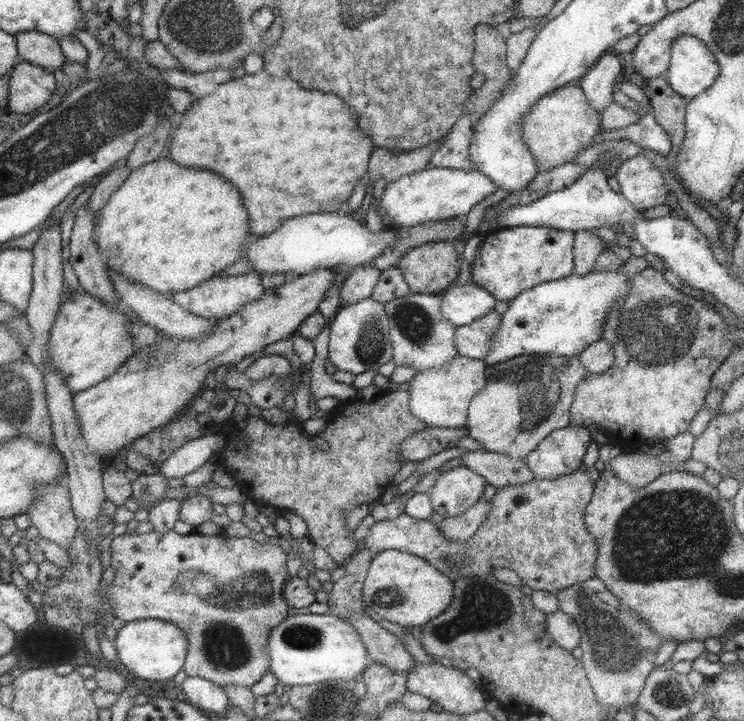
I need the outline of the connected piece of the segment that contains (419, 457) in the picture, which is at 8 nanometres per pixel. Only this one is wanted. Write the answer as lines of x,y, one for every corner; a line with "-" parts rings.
426,427
418,431
401,444
401,459
403,463
422,461
447,448
456,447
463,436
469,434
466,427
442,428

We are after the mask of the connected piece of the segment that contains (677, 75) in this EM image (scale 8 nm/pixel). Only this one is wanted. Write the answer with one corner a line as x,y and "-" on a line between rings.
683,34
672,43
670,66
665,75
672,90
681,97
688,100
706,92
716,82
720,71
721,66
714,53
699,38

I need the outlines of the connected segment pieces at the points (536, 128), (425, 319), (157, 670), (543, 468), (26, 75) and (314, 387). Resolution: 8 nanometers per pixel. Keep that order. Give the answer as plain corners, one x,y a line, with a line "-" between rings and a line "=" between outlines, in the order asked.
571,82
545,94
537,100
521,122
524,144
536,157
540,171
570,162
580,152
580,145
588,145
601,132
602,117
590,105
578,82
=
408,293
385,303
385,311
389,318
388,332
392,344
392,362
396,367
410,367
418,373
430,369
442,369
458,356
456,350
456,326
444,318
442,314
441,294
=
154,618
126,622
117,630
115,641
120,668
138,681
172,680
178,672
183,670
189,651
187,632
177,624
166,620
154,620
=
572,426
553,430
525,456
534,479
560,478
583,468
583,456
593,442
589,427
=
19,60
10,73
8,106
12,112
30,114
46,106
56,92
53,70
=
329,324
324,327
322,332
313,340
315,344
314,361
309,366
311,368
311,390
310,399
312,402
332,397
339,400
353,400
356,398
357,389
354,386
337,382
333,376
326,374
325,364
329,359
328,346
330,343

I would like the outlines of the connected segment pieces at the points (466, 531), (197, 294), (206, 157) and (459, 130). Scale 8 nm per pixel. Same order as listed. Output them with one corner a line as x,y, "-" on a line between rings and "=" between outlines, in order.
481,499
475,502
466,512
458,516
445,517
444,521
438,524
441,533
447,539
456,542
469,539
489,515
491,504
492,500
=
252,271
238,276
214,275
194,288
173,293
170,298
184,310
196,316
201,316
202,318
214,317
221,320
228,315
234,314
240,306
260,298
266,290
261,283
261,276
=
263,68
257,73
224,82
216,94
205,94
197,100
182,116
166,156
182,166
214,170
240,188
252,220
250,234
269,235
286,218
316,212
338,212
338,206
348,202
356,184
368,172
374,144
358,126
354,110
336,94
302,88
299,82
273,77
=
462,115
451,131
444,136
444,141
435,150
431,158
431,166
438,168
455,168
458,170
475,169
469,161
470,142
473,135
473,118

